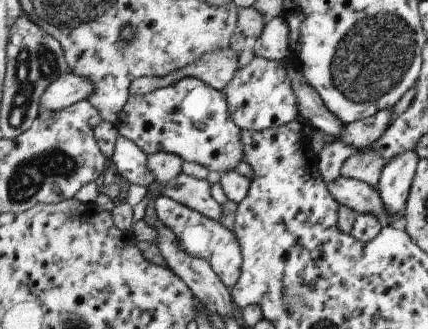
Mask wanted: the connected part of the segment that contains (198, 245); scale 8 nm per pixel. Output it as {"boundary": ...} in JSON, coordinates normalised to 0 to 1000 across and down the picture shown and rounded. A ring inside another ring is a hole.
{"boundary":[[[367,596],[360,608],[360,632],[362,660],[388,693],[402,699],[402,711],[411,717],[421,754],[444,778],[477,787],[493,805],[514,857],[537,881],[556,851],[563,805],[561,751],[547,711],[530,699],[514,675],[481,663],[465,644],[428,620],[416,620],[416,614],[390,596]]]}

